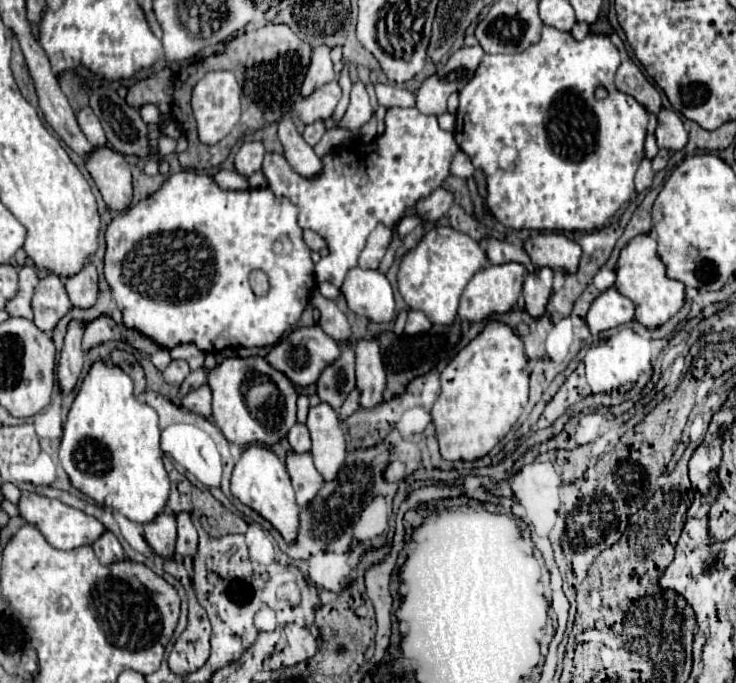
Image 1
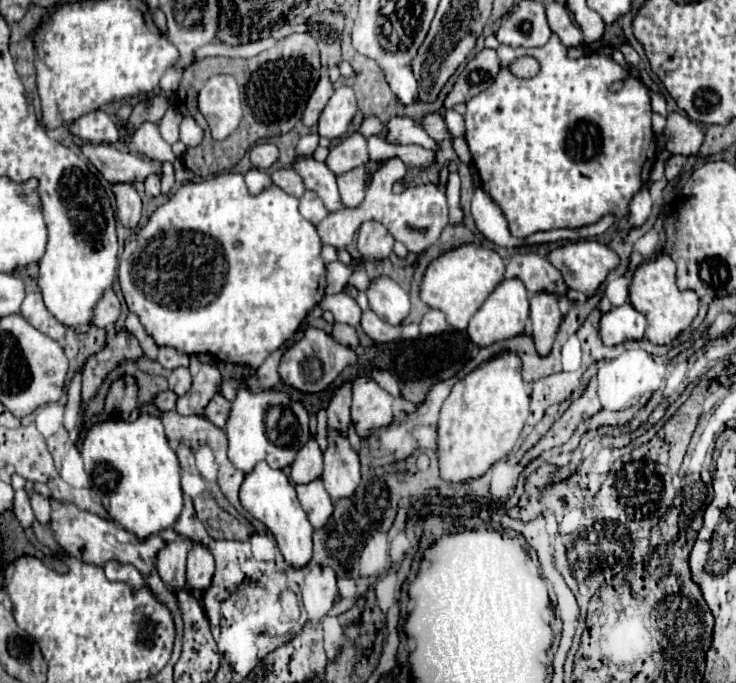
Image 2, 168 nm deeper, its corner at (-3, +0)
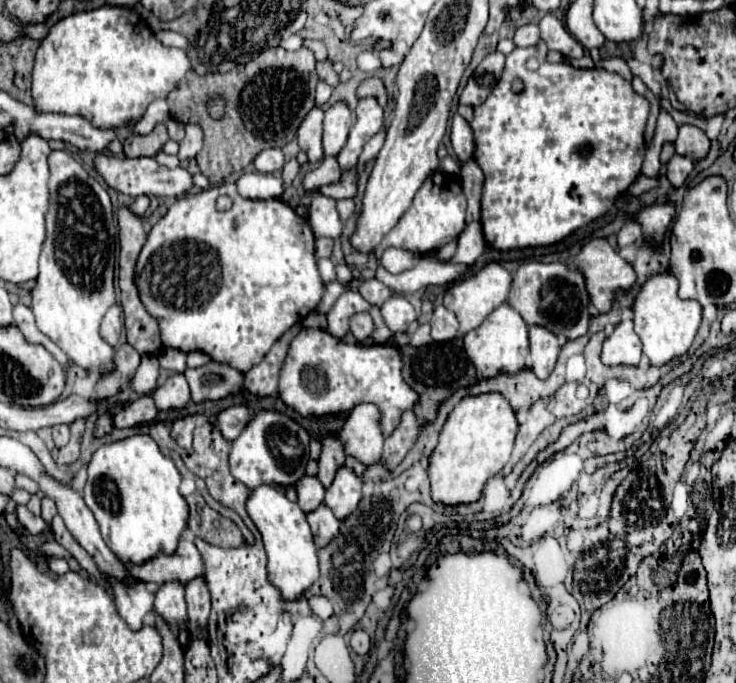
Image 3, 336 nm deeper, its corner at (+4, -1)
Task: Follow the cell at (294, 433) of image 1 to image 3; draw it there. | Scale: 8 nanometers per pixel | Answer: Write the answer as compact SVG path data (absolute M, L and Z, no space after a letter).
M303 475L301 479L297 479L297 481L293 483L293 487L295 487L295 491L297 491L297 505L299 505L305 513L313 511L313 509L323 501L325 489L323 489L323 485L321 485L321 481L319 481L317 477Z

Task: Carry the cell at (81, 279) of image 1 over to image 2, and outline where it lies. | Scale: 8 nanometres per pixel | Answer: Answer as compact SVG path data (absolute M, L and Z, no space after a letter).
M108 290L108 292L102 296L100 304L96 306L94 324L96 324L98 328L102 328L102 330L108 332L108 328L116 324L118 316L120 316L120 300L116 298L116 294L114 294L112 290Z

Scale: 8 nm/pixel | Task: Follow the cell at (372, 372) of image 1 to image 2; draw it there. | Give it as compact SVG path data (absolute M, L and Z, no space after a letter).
M358 378L354 382L352 394L352 424L358 436L368 436L368 432L392 424L394 398L372 378Z

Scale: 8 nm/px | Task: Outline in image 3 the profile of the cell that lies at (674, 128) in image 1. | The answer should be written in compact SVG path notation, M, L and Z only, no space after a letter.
M681 125L679 135L675 139L675 153L689 157L691 161L699 161L709 151L709 139L707 135L695 127L695 125Z

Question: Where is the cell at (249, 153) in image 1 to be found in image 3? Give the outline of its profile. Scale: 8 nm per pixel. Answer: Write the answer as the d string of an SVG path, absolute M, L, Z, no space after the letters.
M263 149L255 161L253 161L255 169L261 173L275 173L285 165L285 155L281 149Z

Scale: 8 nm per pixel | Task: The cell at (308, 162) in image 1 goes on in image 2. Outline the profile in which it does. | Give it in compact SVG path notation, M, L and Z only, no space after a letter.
M312 156L298 158L294 162L294 170L304 178L306 188L322 198L324 208L328 212L338 212L344 208L336 186L336 176L330 172L330 168L324 162L316 162Z

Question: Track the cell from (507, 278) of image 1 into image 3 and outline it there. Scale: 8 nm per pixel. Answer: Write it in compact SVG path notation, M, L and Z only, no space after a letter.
M501 303L499 307L495 307L477 329L469 331L463 337L463 341L465 341L465 351L473 361L473 365L477 367L479 377L493 377L499 371L515 373L517 369L525 367L525 355L529 351L527 323L509 303Z

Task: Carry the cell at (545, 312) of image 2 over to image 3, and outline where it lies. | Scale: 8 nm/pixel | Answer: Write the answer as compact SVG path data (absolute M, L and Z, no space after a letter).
M531 325L529 327L529 343L531 343L531 367L539 379L545 379L557 361L557 353L561 349L561 341L547 327Z

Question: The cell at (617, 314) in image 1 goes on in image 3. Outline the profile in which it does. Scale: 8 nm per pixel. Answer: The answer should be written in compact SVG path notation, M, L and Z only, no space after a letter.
M625 319L605 339L601 361L605 365L619 365L619 363L639 365L639 359L641 359L641 339L633 329L633 321Z

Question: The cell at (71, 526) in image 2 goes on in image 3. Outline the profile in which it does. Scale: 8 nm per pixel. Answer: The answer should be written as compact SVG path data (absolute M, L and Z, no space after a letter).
M181 537L173 555L159 553L141 565L125 561L125 569L131 577L137 577L143 583L161 585L161 583L173 581L173 579L185 583L193 577L203 575L203 561L201 561L201 555L199 555L195 543L191 539Z

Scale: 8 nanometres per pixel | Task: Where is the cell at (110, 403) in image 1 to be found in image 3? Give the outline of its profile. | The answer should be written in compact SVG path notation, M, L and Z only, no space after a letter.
M133 435L127 439L111 441L107 445L101 445L89 465L87 465L87 483L83 491L83 499L91 513L95 515L101 535L109 549L121 559L121 561L131 561L131 563L145 563L153 559L159 551L163 553L173 553L177 547L177 541L181 537L181 531L187 525L189 509L185 499L179 493L179 483L181 475L171 461L171 457L165 457L155 439L151 435Z

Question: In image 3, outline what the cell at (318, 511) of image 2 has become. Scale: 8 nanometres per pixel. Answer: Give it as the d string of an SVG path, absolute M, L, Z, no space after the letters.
M321 503L315 511L307 513L307 523L311 527L317 547L327 545L337 535L337 529L339 529L339 519L333 515L333 511L325 503Z

